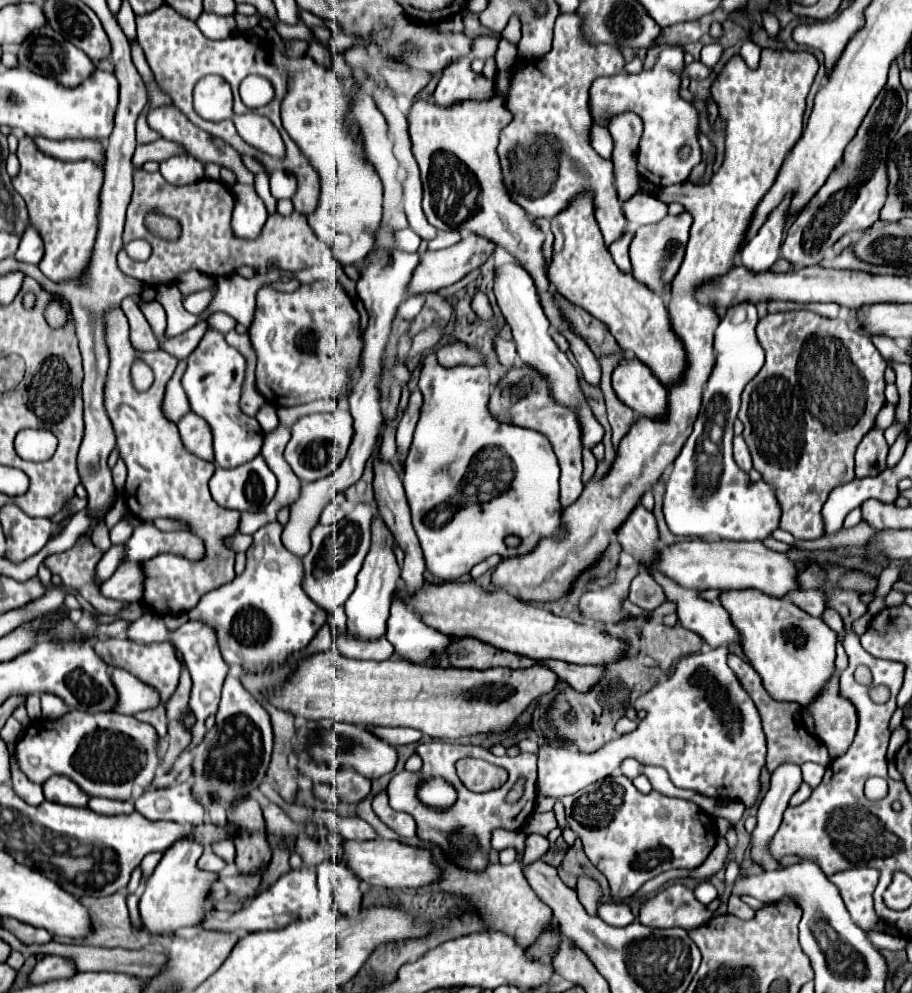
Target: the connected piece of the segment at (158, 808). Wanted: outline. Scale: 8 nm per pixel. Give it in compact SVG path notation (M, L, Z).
M177 784L165 790L147 790L135 800L135 810L147 820L177 820L203 824L203 806L191 798L189 784Z

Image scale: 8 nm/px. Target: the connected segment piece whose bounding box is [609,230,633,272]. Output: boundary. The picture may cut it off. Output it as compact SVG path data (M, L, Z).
M625 230L625 232L621 234L621 238L615 240L615 244L609 246L609 252L611 252L615 264L617 264L623 272L631 272L631 262L629 262L629 252L627 252L631 238L633 238L633 232L631 232L631 230Z

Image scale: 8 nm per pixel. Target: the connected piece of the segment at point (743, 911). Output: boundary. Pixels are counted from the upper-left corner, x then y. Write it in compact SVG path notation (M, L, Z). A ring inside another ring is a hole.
M729 896L729 904L727 904L727 912L741 918L741 920L751 920L755 916L755 910L751 910L739 896Z

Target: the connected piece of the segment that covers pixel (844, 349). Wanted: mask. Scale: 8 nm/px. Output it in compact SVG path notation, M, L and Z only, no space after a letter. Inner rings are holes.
M795 310L788 312L769 313L765 318L761 318L761 322L757 324L757 338L765 350L765 364L763 368L759 370L759 374L753 378L753 382L749 382L743 390L743 396L741 396L741 410L739 410L739 420L745 424L745 430L743 430L743 438L751 450L751 456L753 456L753 468L757 468L763 476L765 482L771 482L777 490L777 500L781 504L781 510L783 510L783 516L781 516L781 528L791 532L797 540L813 540L813 538L821 538L825 534L825 524L823 524L823 516L821 516L821 508L827 500L827 494L839 486L841 482L851 482L855 478L853 474L853 454L855 454L855 448L857 444L861 442L861 438L873 428L875 424L875 416L877 412L883 408L885 404L885 378L883 378L883 372L887 368L887 362L881 358L879 350L873 346L871 338L865 336L865 334L859 334L859 332L853 332L849 330L847 322L837 318L837 320L827 320L819 314L813 314L809 310ZM817 370L821 370L821 374L829 374L829 378L825 378L825 382L817 382Z

